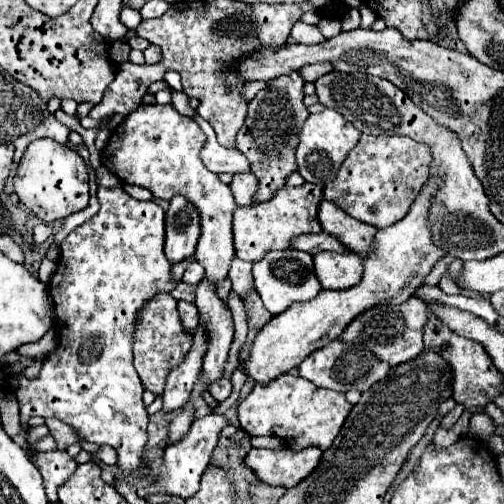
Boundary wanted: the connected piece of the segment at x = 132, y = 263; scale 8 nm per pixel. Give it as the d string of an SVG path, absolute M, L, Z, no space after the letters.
M99 187L97 191L101 209L99 213L85 221L83 225L79 225L77 229L73 229L61 243L61 253L57 259L57 271L49 281L49 289L51 289L51 297L55 303L55 329L59 335L59 347L43 361L41 367L41 375L37 379L27 379L25 375L21 375L19 381L19 389L15 391L19 405L21 405L21 425L27 425L27 421L31 417L55 417L59 421L65 421L67 425L71 425L73 429L77 429L77 433L81 433L81 437L85 437L87 441L93 441L97 445L111 445L117 451L119 457L119 469L127 475L133 475L137 479L145 479L149 477L151 469L149 465L143 461L143 449L147 445L147 425L149 425L149 413L143 405L143 383L133 367L133 331L135 331L135 323L139 319L139 311L145 307L147 301L151 301L153 297L157 297L159 293L171 293L177 285L177 279L173 279L171 275L171 261L165 257L163 245L165 245L165 211L155 203L155 201L137 201L131 195L127 195L123 189L107 189L107 187Z

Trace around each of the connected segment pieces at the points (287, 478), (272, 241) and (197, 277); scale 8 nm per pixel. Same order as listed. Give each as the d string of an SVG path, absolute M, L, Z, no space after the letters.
M289 447L281 451L273 449L251 449L243 465L249 467L259 481L273 487L293 487L301 483L319 465L323 451L319 447L307 447L303 451L293 451Z
M303 183L301 187L285 187L275 193L271 201L237 207L233 219L233 235L235 235L235 255L243 261L261 261L269 251L289 249L289 241L303 233L321 233L321 225L317 221L319 203L323 199L323 185Z
M191 263L189 267L187 267L187 271L185 271L185 275L183 275L183 279L181 281L185 281L185 283L191 283L191 285L197 285L201 279L203 279L203 267L199 265L199 263Z

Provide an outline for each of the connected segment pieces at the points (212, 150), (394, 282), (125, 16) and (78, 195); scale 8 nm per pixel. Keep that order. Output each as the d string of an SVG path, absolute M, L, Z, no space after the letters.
M195 117L195 121L207 135L207 141L205 141L199 157L209 171L213 171L213 173L249 173L247 157L243 157L239 151L229 151L223 145L219 145L213 127L205 119Z
M439 175L431 177L419 191L407 217L377 231L373 249L369 251L367 257L363 257L365 273L359 285L345 291L323 289L311 301L291 305L285 313L275 315L259 331L259 335L251 343L249 359L243 363L247 377L251 377L259 385L267 385L275 377L295 369L309 353L337 339L343 333L343 329L349 325L349 321L353 321L353 317L357 317L365 309L371 309L373 305L383 305L383 303L399 305L401 301L407 301L417 291L417 287L425 281L425 277L431 273L435 263L445 255L439 247L433 245L431 229L427 221L431 199L437 193L439 183L441 183Z
M123 7L123 11L121 11L121 23L125 23L127 29L135 29L141 23L139 11L129 9L129 7Z
M33 141L29 151L25 151L17 175L13 179L15 193L21 203L29 207L43 223L53 223L65 219L71 213L77 213L89 205L89 181L87 181L85 161L77 151L61 145L57 141Z

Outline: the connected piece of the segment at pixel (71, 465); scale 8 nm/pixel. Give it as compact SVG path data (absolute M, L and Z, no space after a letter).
M45 451L45 453L35 453L31 457L33 465L41 471L43 475L43 485L47 499L51 503L57 503L57 489L59 485L77 469L77 463L67 455L67 451Z

